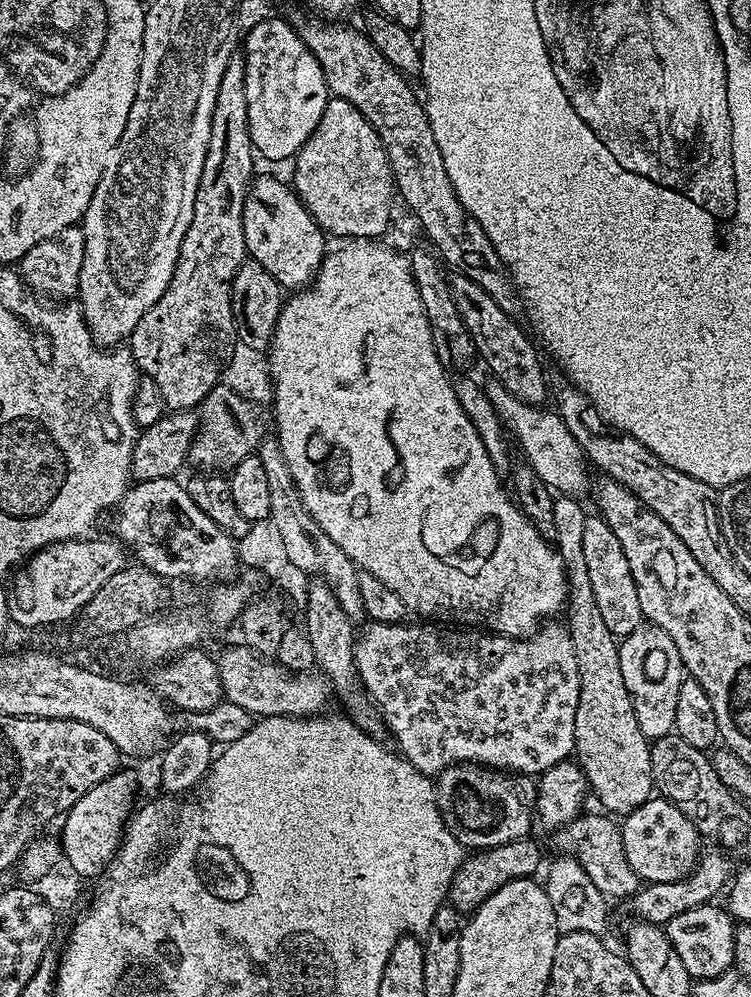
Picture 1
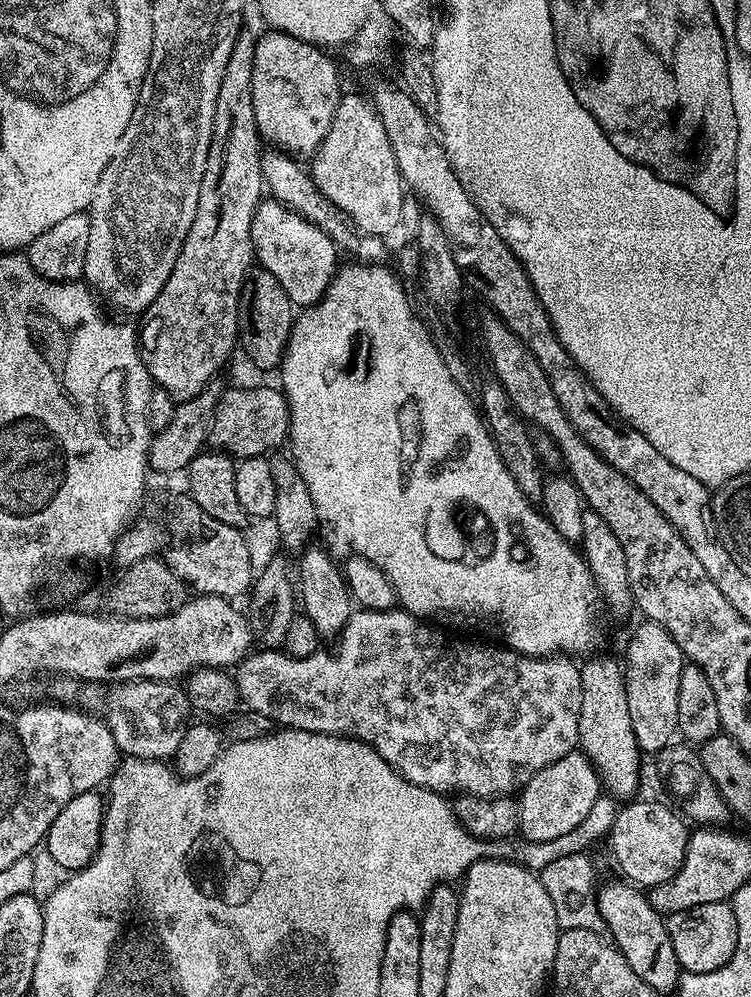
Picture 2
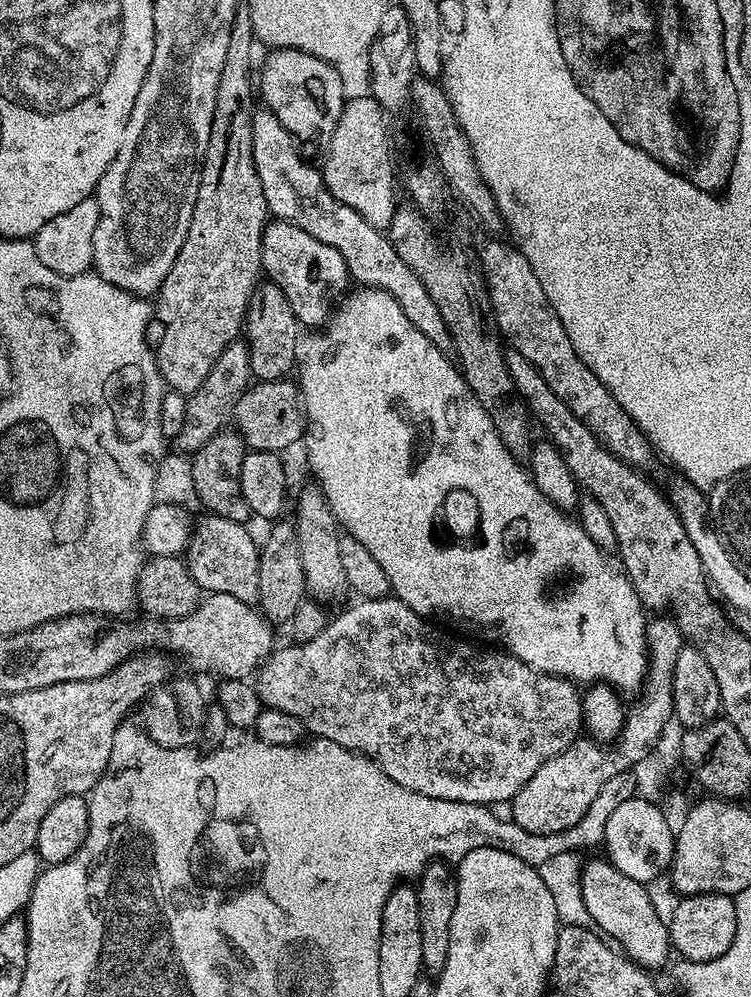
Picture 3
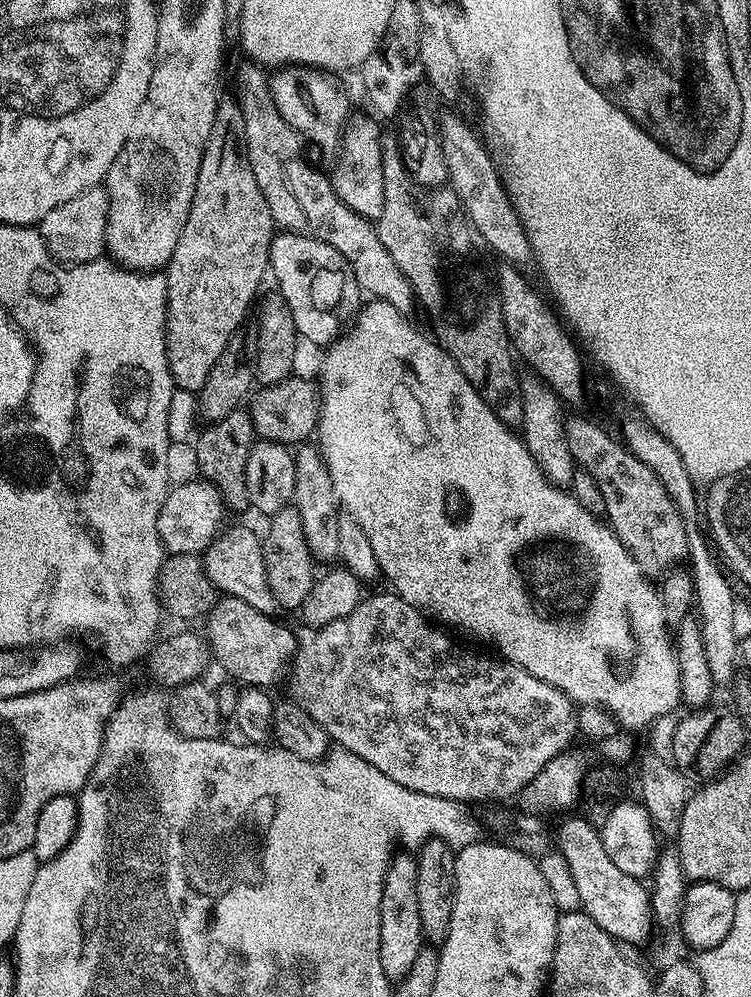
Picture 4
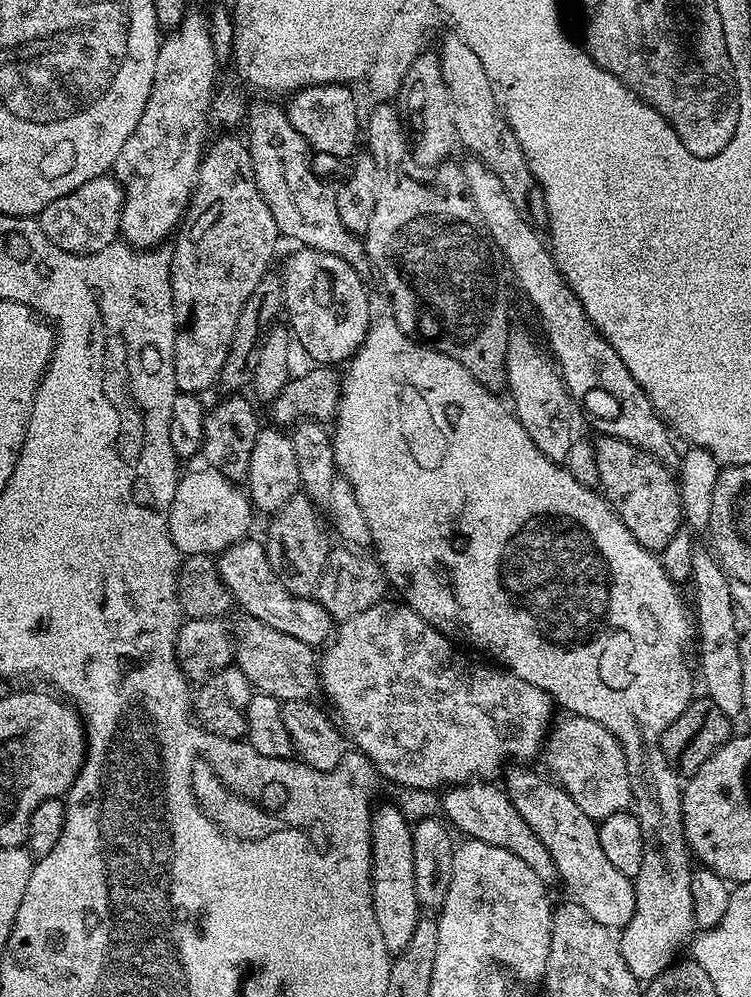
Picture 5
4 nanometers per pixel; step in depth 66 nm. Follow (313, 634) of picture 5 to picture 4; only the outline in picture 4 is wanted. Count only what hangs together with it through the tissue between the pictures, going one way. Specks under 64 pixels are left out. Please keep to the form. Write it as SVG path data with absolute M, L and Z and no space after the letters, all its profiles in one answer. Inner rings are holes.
M225 527L213 544L203 552L202 559L206 574L210 582L214 582L217 593L238 598L246 602L246 606L254 606L254 610L267 616L277 615L278 605L266 582L264 546L259 535L255 536L248 528Z

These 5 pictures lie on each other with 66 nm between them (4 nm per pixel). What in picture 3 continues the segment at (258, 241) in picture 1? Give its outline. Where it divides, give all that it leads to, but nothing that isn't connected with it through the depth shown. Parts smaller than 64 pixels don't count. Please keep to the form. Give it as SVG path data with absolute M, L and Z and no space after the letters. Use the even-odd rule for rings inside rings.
M273 219L265 224L262 234L262 272L271 283L277 284L290 302L297 320L308 330L316 330L327 324L328 317L337 307L338 301L349 291L348 267L326 242L318 242L314 234L306 234L296 224Z

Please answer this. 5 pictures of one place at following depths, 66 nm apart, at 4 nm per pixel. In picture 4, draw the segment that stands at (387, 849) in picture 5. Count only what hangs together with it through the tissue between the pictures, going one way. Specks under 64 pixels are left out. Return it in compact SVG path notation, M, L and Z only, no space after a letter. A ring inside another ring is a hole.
M404 854L408 856L393 855L392 861L388 864L386 870L386 878L382 886L382 906L380 907L380 957L382 958L382 970L388 975L389 981L399 981L401 976L406 975L410 970L410 966L414 966L414 958L418 958L420 949L425 947L424 931L422 930L422 918L418 914L418 878L416 877L416 858L412 854Z

